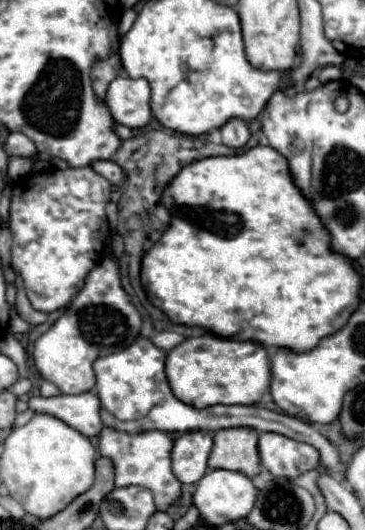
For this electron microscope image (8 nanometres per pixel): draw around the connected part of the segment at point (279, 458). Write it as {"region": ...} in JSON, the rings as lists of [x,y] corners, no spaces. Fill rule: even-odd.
{"region":[[[262,433],[258,441],[258,451],[262,465],[274,477],[294,479],[320,465],[320,455],[316,447],[278,433]]]}

